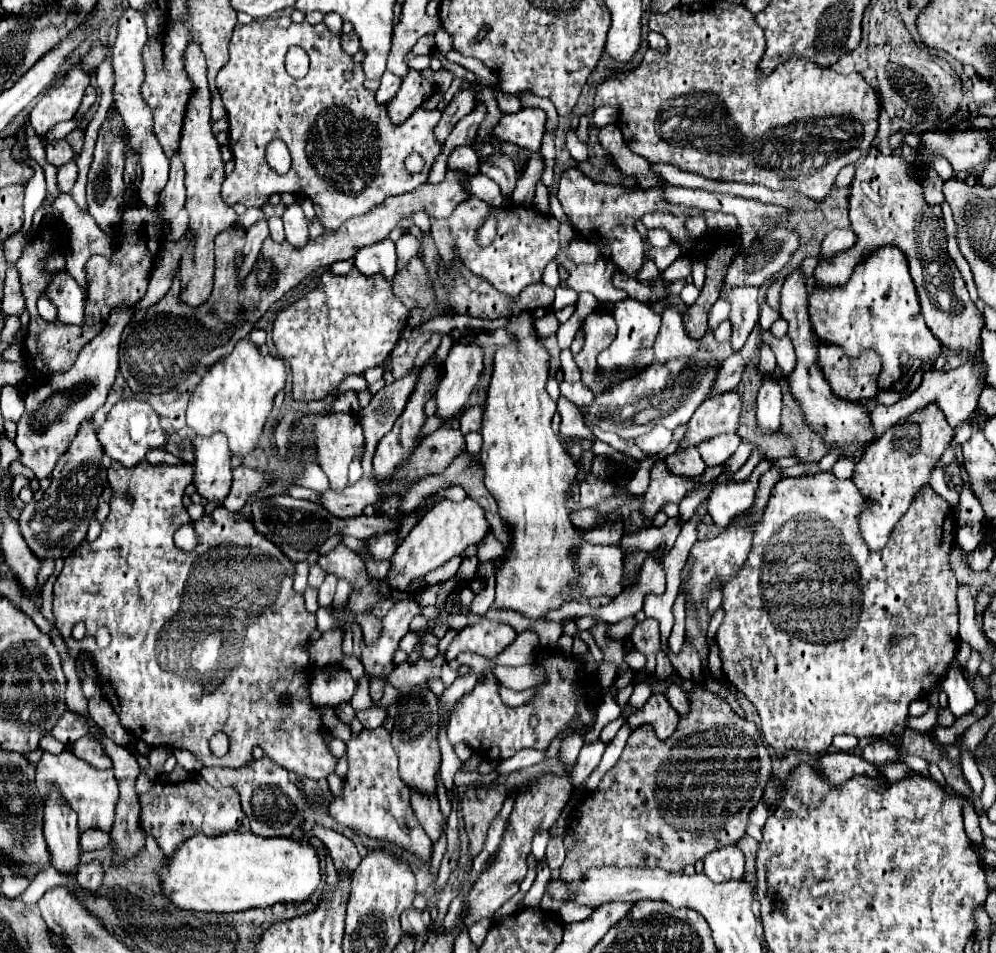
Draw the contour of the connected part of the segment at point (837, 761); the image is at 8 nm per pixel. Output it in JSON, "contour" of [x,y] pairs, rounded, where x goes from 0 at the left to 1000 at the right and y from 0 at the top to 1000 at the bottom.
{"contour":[[[831,790],[821,799],[821,805],[827,811],[827,815],[835,822],[845,822],[861,811],[888,817],[888,813],[878,803],[873,803],[863,792],[857,790]]]}

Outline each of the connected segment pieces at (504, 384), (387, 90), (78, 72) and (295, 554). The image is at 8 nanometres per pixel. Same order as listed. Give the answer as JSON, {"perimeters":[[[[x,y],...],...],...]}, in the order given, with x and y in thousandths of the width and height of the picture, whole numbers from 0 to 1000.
{"perimeters":[[[[534,326],[512,331],[508,349],[516,356],[516,360],[498,364],[496,368],[494,398],[486,423],[486,438],[482,450],[486,465],[480,480],[486,492],[486,509],[500,526],[502,540],[514,559],[514,574],[508,578],[506,593],[498,601],[496,637],[514,639],[532,650],[544,650],[552,639],[560,639],[566,631],[572,629],[592,629],[596,624],[622,624],[629,618],[629,612],[641,612],[643,597],[637,603],[629,603],[629,582],[620,572],[592,572],[574,553],[570,545],[572,536],[566,532],[566,526],[568,517],[574,513],[574,505],[580,492],[576,482],[568,477],[562,461],[554,454],[552,448],[554,435],[558,433],[558,423],[548,412],[552,373],[548,364],[542,360],[542,354],[538,352]]],[[[388,75],[386,81],[384,81],[384,85],[382,85],[382,95],[378,95],[378,106],[382,110],[390,110],[392,104],[396,104],[396,100],[400,98],[402,87],[404,87],[404,83],[400,83],[392,75]]],[[[74,68],[66,75],[66,83],[62,89],[54,93],[46,93],[40,102],[40,110],[32,112],[30,127],[36,140],[46,142],[56,129],[68,127],[76,121],[78,110],[82,106],[84,93],[90,89],[90,81],[86,79],[82,68]]],[[[289,519],[253,528],[251,545],[253,545],[257,557],[263,559],[265,563],[269,563],[273,570],[277,570],[283,576],[283,580],[287,580],[295,591],[305,589],[313,578],[321,576],[323,570],[331,561],[347,559],[347,561],[353,561],[353,563],[359,563],[359,566],[371,566],[369,561],[376,561],[376,557],[384,557],[384,553],[392,553],[392,549],[388,549],[388,545],[380,545],[378,540],[373,540],[373,542],[361,540],[361,542],[355,542],[355,545],[339,545],[339,542],[331,540],[331,536],[327,536],[319,528],[295,524],[295,522],[289,522]]]]}

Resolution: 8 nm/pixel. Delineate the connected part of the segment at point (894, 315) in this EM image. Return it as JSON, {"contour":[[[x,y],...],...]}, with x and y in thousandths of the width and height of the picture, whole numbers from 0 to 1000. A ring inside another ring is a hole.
{"contour":[[[898,257],[876,263],[861,276],[861,280],[857,280],[849,299],[817,301],[811,310],[811,328],[815,347],[825,360],[841,362],[853,375],[861,375],[869,366],[878,366],[884,373],[886,389],[882,404],[886,410],[896,410],[898,402],[908,398],[910,383],[904,381],[906,370],[916,379],[926,379],[928,391],[932,391],[938,389],[938,381],[946,366],[946,360],[942,360],[926,335],[920,301],[912,286],[912,274]]]}

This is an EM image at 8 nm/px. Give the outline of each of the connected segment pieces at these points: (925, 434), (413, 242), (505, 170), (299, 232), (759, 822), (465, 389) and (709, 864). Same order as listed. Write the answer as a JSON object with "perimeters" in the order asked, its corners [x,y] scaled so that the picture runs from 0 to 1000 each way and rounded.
{"perimeters":[[[[934,423],[930,429],[916,433],[914,438],[902,442],[888,456],[884,456],[867,475],[865,484],[859,486],[855,505],[865,515],[865,522],[876,530],[869,532],[861,542],[863,559],[873,574],[873,578],[884,578],[894,563],[894,557],[902,545],[912,536],[918,519],[932,509],[938,488],[946,475],[954,469],[958,461],[958,450],[950,444],[948,433],[942,425]]],[[[404,247],[400,251],[400,282],[406,282],[410,272],[414,272],[420,263],[420,251],[416,247]]],[[[494,165],[490,169],[484,169],[482,171],[482,182],[492,186],[492,188],[496,188],[502,194],[502,198],[504,198],[504,203],[508,207],[514,205],[520,186],[518,186],[516,171],[510,165],[504,165],[504,167],[502,165]]],[[[301,213],[285,217],[283,232],[285,232],[285,240],[287,240],[287,253],[297,261],[305,259],[309,255],[309,232],[305,228]]],[[[763,841],[761,845],[759,845],[759,849],[753,853],[753,857],[751,857],[751,861],[755,864],[755,866],[759,866],[759,868],[767,868],[767,864],[769,864],[769,859],[771,859],[771,855],[773,855],[773,851],[771,851],[771,847],[767,847],[767,841]]],[[[460,358],[454,362],[438,410],[438,438],[452,442],[464,431],[484,387],[484,366],[476,358]]],[[[739,887],[715,893],[707,901],[707,918],[717,927],[745,922],[747,920],[747,895]]]]}

